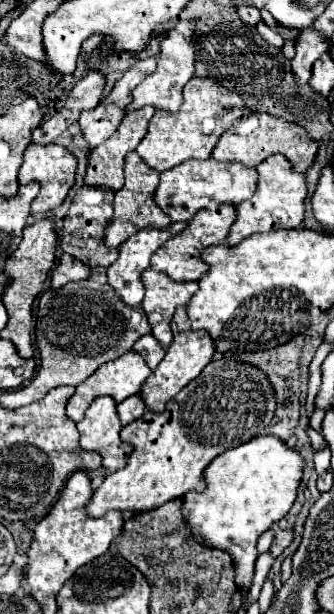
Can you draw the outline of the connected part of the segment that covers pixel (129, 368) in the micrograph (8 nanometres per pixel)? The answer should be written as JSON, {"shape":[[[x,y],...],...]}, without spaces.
{"shape":[[[128,351],[124,357],[118,357],[118,359],[110,361],[110,363],[106,363],[106,365],[102,365],[100,369],[96,369],[96,373],[94,373],[92,377],[88,377],[84,383],[80,383],[80,385],[76,387],[76,393],[74,393],[74,395],[70,397],[70,401],[68,401],[66,413],[68,413],[68,417],[70,417],[72,421],[80,423],[80,421],[84,419],[84,411],[88,409],[88,405],[90,405],[96,397],[100,397],[100,395],[110,395],[110,397],[114,397],[116,403],[120,403],[120,401],[124,401],[126,397],[138,393],[140,387],[142,387],[142,383],[144,383],[150,375],[152,375],[152,369],[146,365],[146,361],[140,357],[140,353]]]}

